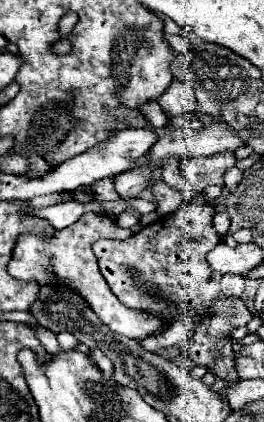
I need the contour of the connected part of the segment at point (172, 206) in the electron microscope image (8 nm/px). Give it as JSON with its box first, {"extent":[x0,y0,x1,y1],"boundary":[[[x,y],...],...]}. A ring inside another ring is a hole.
{"extent":[150,179,190,217],"boundary":[[[162,179],[154,181],[154,185],[150,187],[154,199],[156,199],[156,205],[158,205],[158,211],[160,211],[160,217],[168,217],[172,213],[176,213],[180,207],[186,205],[186,201],[190,199],[190,195],[184,195],[184,193],[178,193],[174,191],[172,187],[168,187]]]}

